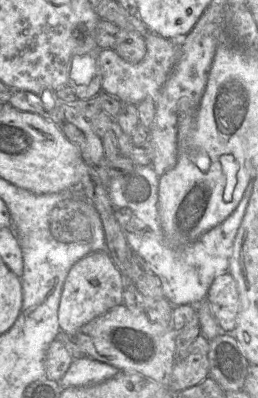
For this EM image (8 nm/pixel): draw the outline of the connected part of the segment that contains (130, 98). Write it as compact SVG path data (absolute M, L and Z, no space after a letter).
M151 32L144 39L146 54L138 63L125 61L113 49L98 50L102 72L102 91L119 99L122 103L137 105L146 98L156 101L177 63L180 44L178 40L166 39Z

